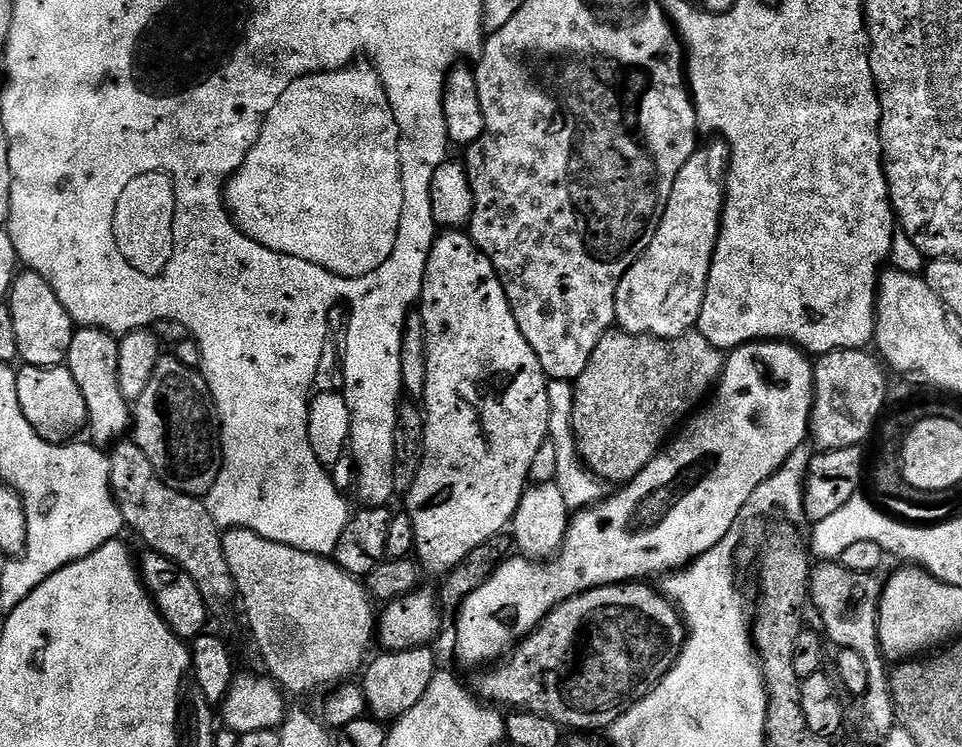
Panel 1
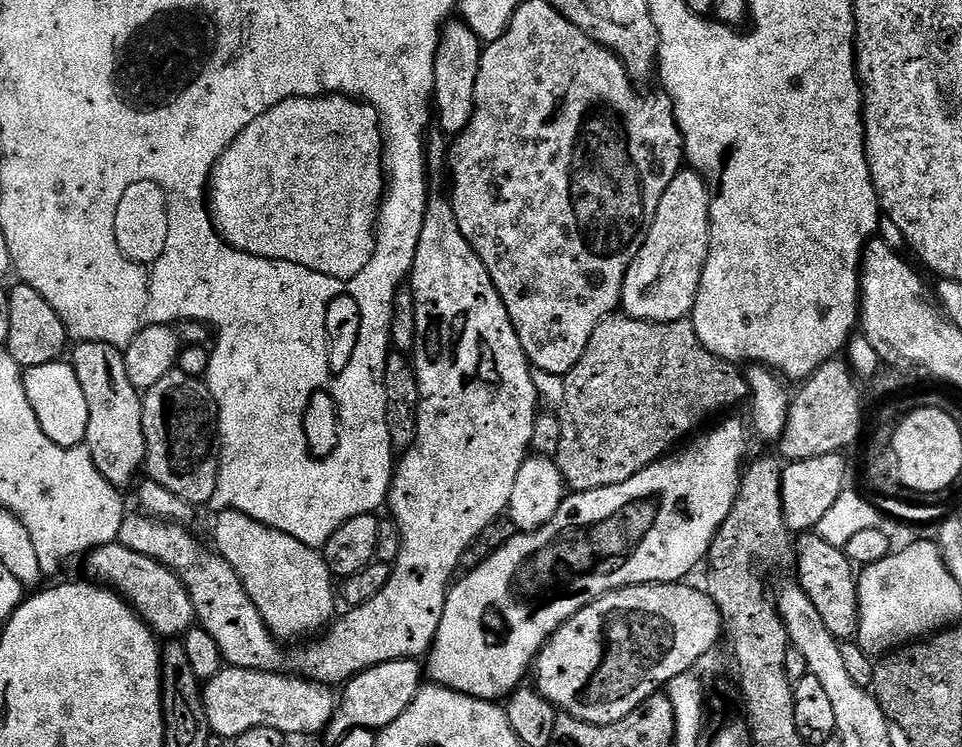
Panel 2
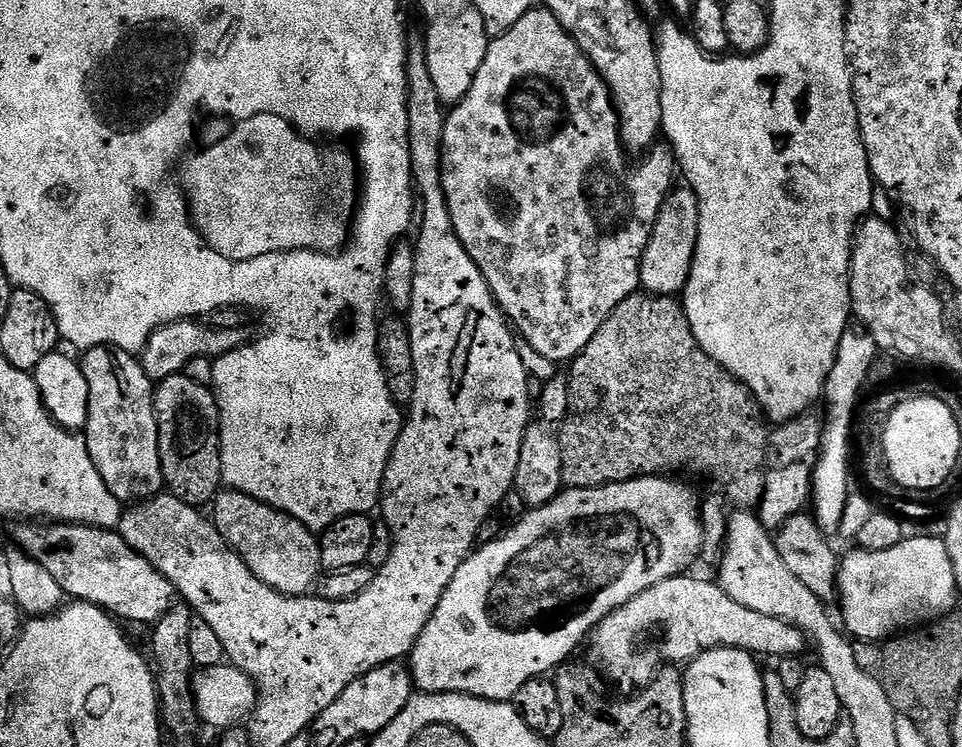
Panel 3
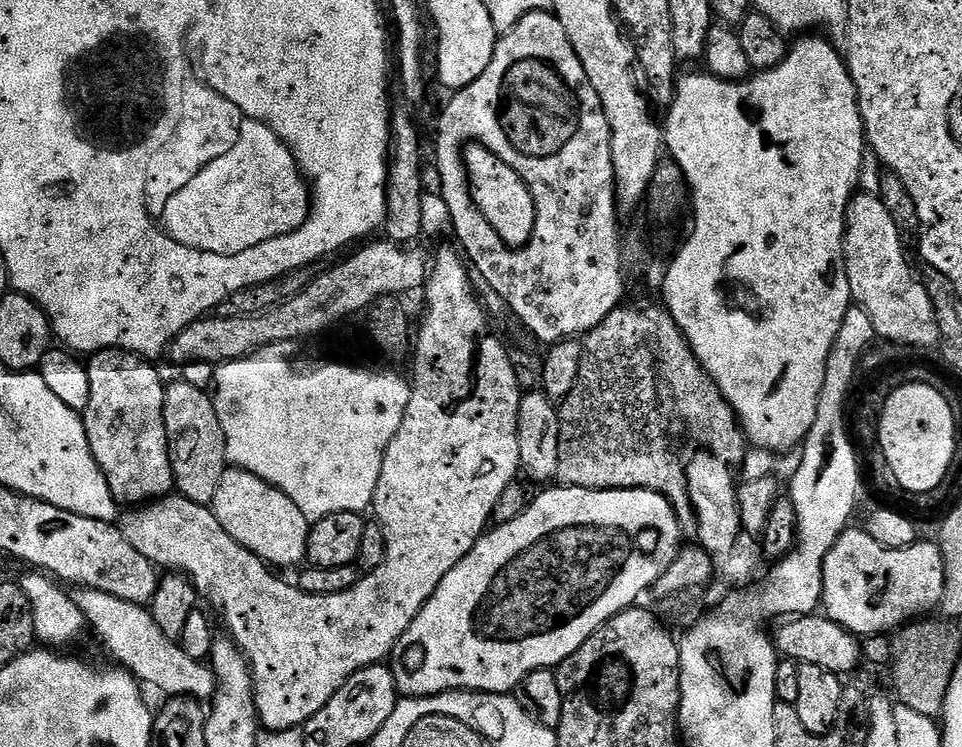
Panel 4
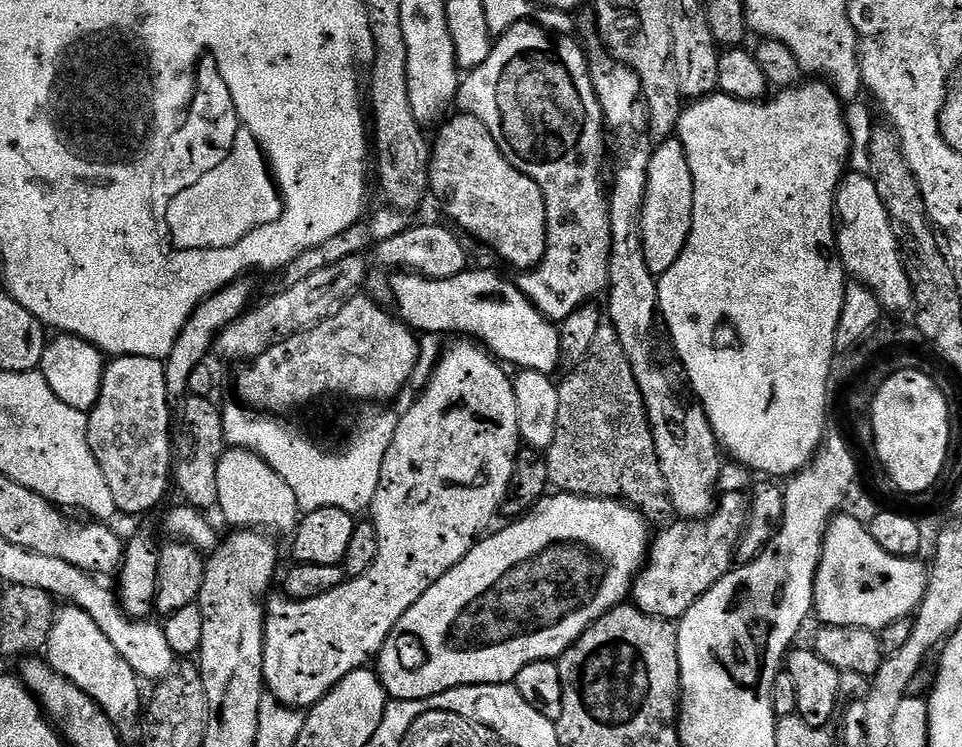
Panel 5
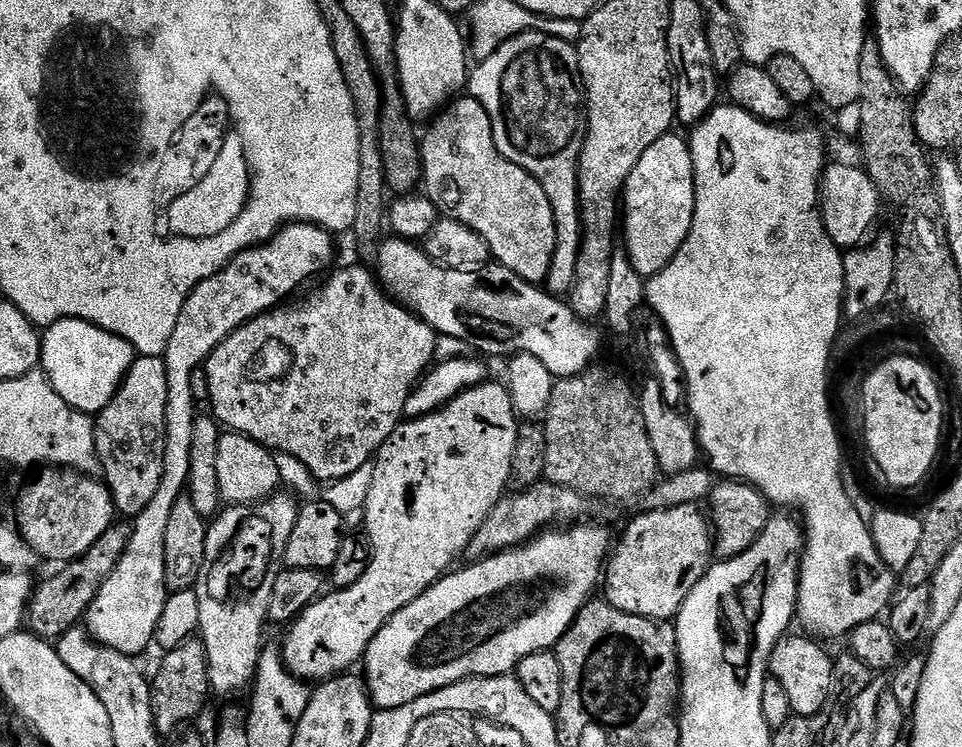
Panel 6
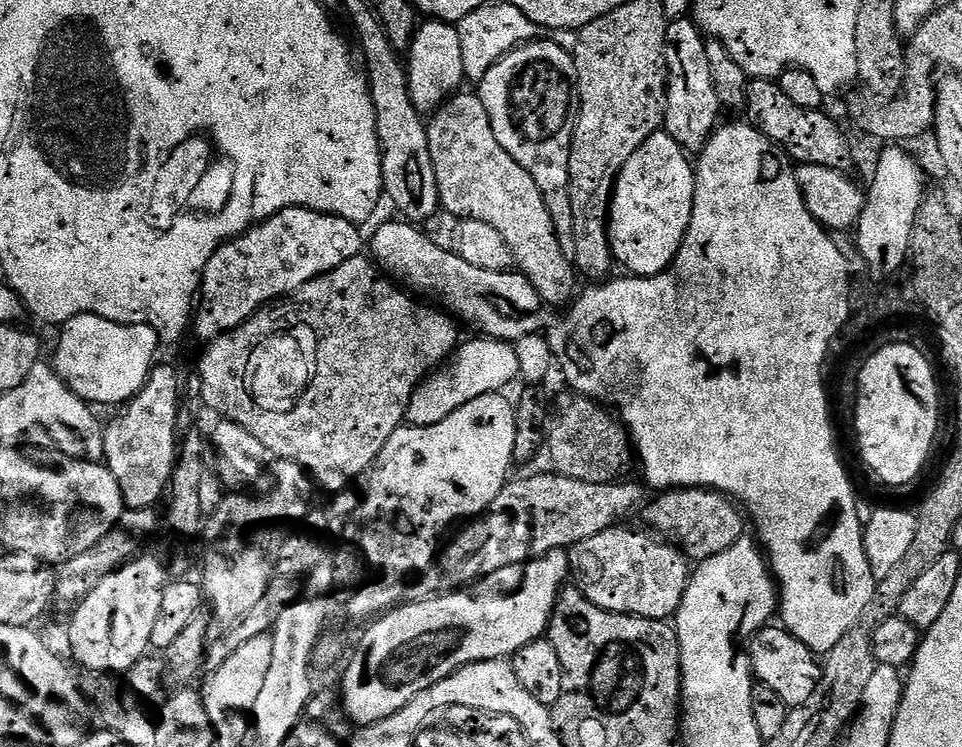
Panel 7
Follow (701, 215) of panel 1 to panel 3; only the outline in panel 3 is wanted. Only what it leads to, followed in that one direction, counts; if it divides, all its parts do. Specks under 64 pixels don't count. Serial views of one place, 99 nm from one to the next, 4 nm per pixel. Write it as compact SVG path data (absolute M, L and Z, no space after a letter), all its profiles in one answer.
M687 186L677 187L660 208L650 242L642 254L640 263L640 288L654 296L675 297L683 293L690 278L690 266L698 246L698 222L700 207L698 198Z

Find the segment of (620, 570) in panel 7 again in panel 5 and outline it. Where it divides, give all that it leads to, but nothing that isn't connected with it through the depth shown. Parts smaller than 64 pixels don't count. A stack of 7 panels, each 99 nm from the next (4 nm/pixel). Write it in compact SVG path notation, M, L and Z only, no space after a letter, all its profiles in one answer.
M726 492L718 507L704 518L676 518L655 533L643 568L632 582L630 600L646 614L663 620L679 621L715 584L732 571L736 547L748 523L750 500L743 492Z

